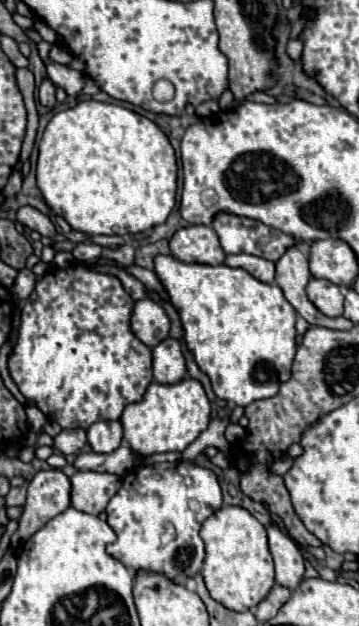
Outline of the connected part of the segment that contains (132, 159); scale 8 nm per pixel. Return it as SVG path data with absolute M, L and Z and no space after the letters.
M89 99L57 113L49 121L39 143L37 185L47 205L77 231L83 231L87 235L141 233L165 223L171 209L175 207L175 151L163 131L147 117L121 105Z

